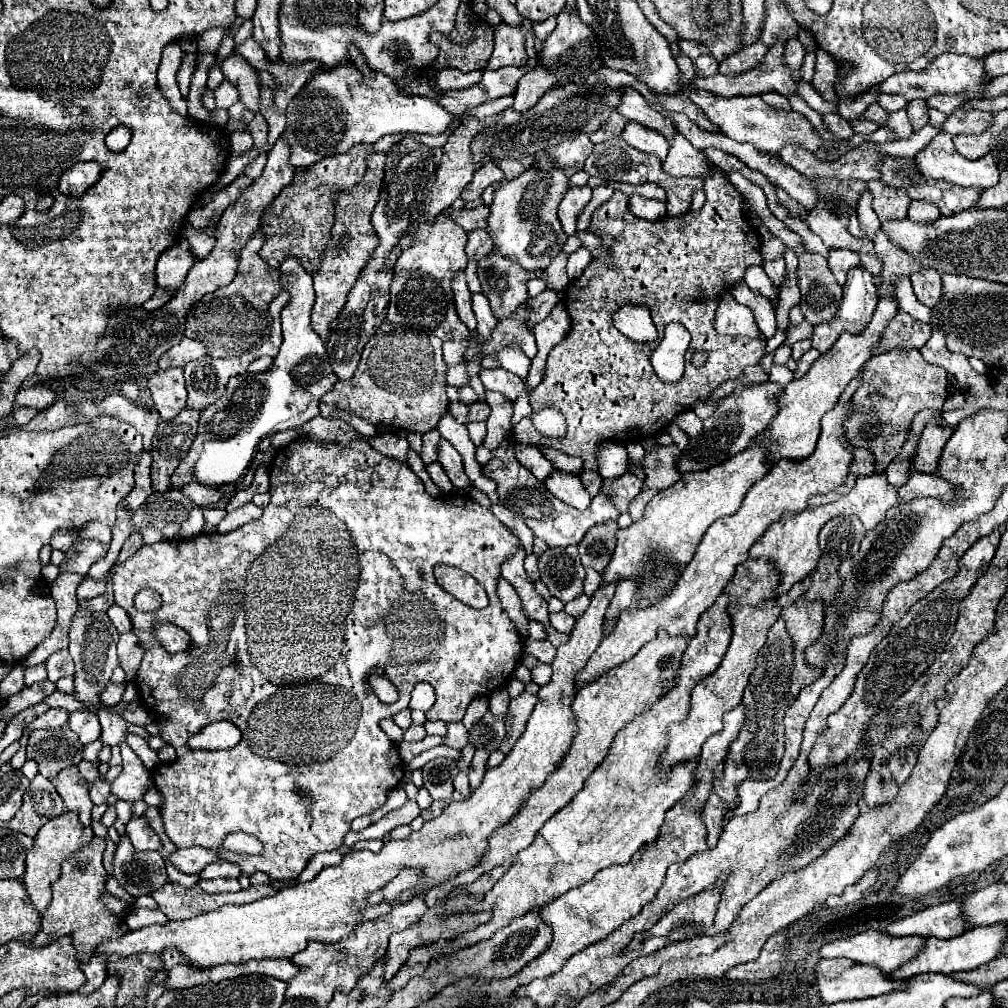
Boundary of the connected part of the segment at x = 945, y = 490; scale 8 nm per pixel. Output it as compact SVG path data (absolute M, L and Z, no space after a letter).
M911 472L907 478L907 484L897 488L897 494L901 500L913 500L913 498L921 498L921 496L931 496L931 498L941 498L941 500L949 500L951 498L951 486L933 476L933 474L921 474L921 472Z

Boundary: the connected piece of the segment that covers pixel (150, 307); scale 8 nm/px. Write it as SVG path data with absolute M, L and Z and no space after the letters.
M157 288L157 290L155 290L155 294L153 294L145 304L143 304L143 308L145 308L147 312L153 312L155 308L165 306L165 302L167 302L167 300L171 300L171 296L173 296L173 292L167 292L167 290Z

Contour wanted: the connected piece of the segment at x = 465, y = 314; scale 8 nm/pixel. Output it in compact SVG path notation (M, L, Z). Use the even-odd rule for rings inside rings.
M457 272L455 278L453 278L453 294L455 294L455 310L457 310L457 316L461 318L461 322L465 322L465 326L469 330L475 328L475 314L471 310L471 292L465 284L465 274L463 272Z

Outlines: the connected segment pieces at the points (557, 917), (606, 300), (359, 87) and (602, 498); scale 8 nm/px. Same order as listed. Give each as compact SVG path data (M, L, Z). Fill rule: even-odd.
M739 704L733 712L727 712L723 716L725 728L703 744L703 754L697 762L695 784L693 784L691 792L685 794L683 800L677 802L673 808L669 808L669 812L665 814L665 822L661 826L661 832L651 848L643 848L641 852L637 852L629 860L629 864L625 864L625 866L611 866L611 868L599 870L591 882L585 882L585 884L573 888L573 892L569 892L569 894L565 894L541 908L541 918L553 928L553 942L543 956L537 956L533 960L533 964L527 964L521 972L511 978L505 978L507 992L514 992L517 986L527 986L535 978L547 978L547 976L559 972L561 966L573 954L577 954L579 950L587 948L593 942L599 942L601 938L605 938L607 934L617 930L625 920L637 916L641 912L641 906L651 902L653 896L657 894L657 886L663 884L665 870L669 868L669 864L683 862L691 854L703 852L703 848L707 848L707 842L705 842L707 832L705 832L705 824L699 814L703 812L707 796L713 790L713 784L711 784L713 778L721 776L721 772L723 772L723 758L727 754L729 742L733 740L733 736L739 734L743 720L745 720L743 704Z
M711 166L709 176L705 178L707 182L707 202L703 204L701 210L689 210L683 216L667 216L663 220L643 220L637 218L629 212L627 208L627 196L619 190L601 204L593 216L591 216L591 228L595 236L603 238L609 236L615 240L615 244L609 248L609 256L603 260L593 260L583 276L575 282L565 292L563 304L567 306L567 312L571 316L571 332L565 336L561 344L557 344L547 358L547 368L541 384L529 394L529 402L533 412L541 408L557 408L565 414L567 418L567 436L561 440L551 440L543 438L531 424L531 418L523 418L513 430L511 430L511 440L515 444L529 444L529 446L549 446L555 448L563 454L569 456L581 456L583 458L583 470L597 470L597 460L595 452L599 442L603 440L617 440L627 444L629 440L641 440L643 436L655 436L663 432L669 422L681 410L691 410L695 402L707 402L711 394L727 380L741 378L743 370L747 366L759 364L759 360L765 356L765 340L759 338L749 338L749 336L725 336L715 332L715 312L719 308L721 296L725 292L731 292L731 288L739 282L743 282L743 274L749 266L753 264L763 264L763 256L759 252L761 248L761 238L757 228L747 220L743 212L743 200L737 188L729 184L729 180L721 174L717 166ZM625 304L637 304L637 306L649 306L651 308L651 318L665 318L665 314L673 314L675 308L685 310L685 326L689 328L691 334L691 344L685 356L685 374L679 382L661 382L657 374L653 372L653 366L649 362L651 350L661 342L663 338L663 328L665 326L655 326L659 336L655 342L631 342L625 338L615 326L613 326L613 314L625 306ZM695 352L707 352L707 362L701 368L693 366L693 354Z
M355 64L337 66L333 70L319 68L287 106L285 136L291 146L289 162L295 168L309 168L323 158L345 154L355 144L373 144L385 134L441 134L453 122L455 116L445 108L423 96L401 94L391 78L381 72L363 76Z
M505 440L501 442L501 446L495 450L493 460L483 466L485 472L497 482L497 492L501 498L501 504L505 508L509 508L511 512L515 512L531 530L537 538L541 538L547 546L571 546L571 544L579 544L581 538L585 536L585 532L595 526L595 524L603 524L609 520L617 520L619 512L617 508L613 508L613 500L609 500L607 494L599 492L591 506L585 512L575 510L573 506L557 500L525 466L521 466L515 458L513 452L513 442Z

